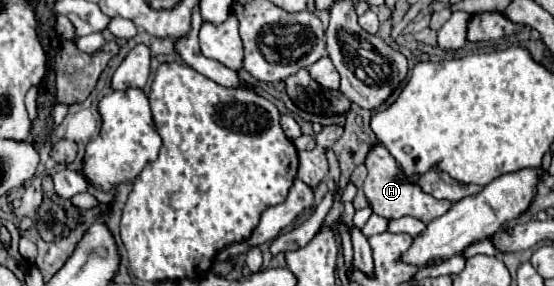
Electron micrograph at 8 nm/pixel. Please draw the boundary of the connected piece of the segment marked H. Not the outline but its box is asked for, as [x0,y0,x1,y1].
[363,143,453,219]

